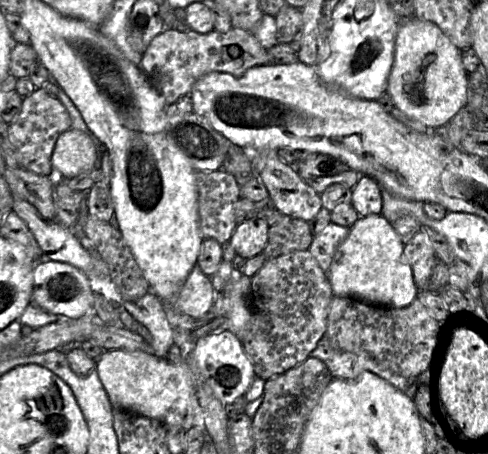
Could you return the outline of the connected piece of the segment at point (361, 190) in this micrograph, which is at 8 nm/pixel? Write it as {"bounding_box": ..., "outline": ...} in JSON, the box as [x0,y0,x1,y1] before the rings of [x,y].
{"bounding_box":[351,175,382,217],"outline":[[[361,175],[356,186],[352,189],[351,205],[360,217],[381,214],[382,187],[372,177]]]}

